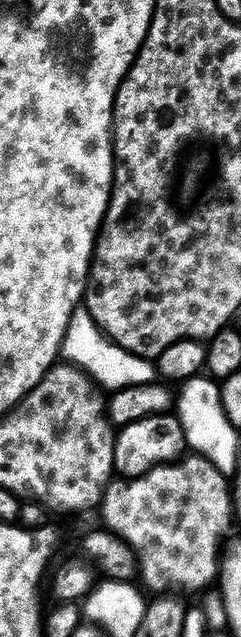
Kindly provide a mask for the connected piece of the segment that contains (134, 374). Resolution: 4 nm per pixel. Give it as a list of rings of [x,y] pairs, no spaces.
[[[79,308],[71,316],[65,333],[65,343],[61,345],[60,357],[68,365],[81,370],[93,380],[98,387],[109,392],[126,390],[132,386],[147,386],[158,381],[157,367],[148,358],[140,358],[123,348],[119,348],[95,324],[95,320],[84,308]]]

